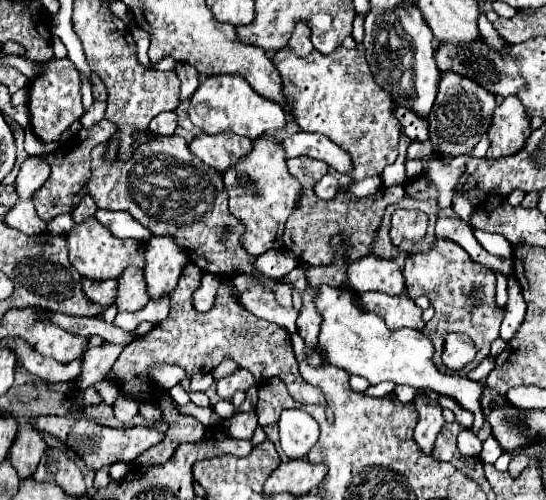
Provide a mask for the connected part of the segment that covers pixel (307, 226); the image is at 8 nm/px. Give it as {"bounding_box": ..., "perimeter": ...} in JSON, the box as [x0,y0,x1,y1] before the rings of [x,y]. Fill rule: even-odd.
{"bounding_box":[284,156,404,266],"perimeter":[[[296,156],[288,160],[288,172],[302,184],[300,192],[300,202],[296,204],[296,210],[290,214],[284,230],[284,246],[294,252],[294,256],[300,262],[306,262],[310,266],[324,266],[332,262],[334,250],[330,246],[330,236],[342,234],[346,242],[346,252],[348,252],[348,262],[354,262],[362,256],[368,256],[372,252],[372,242],[376,238],[376,232],[380,230],[380,222],[384,216],[384,210],[390,204],[398,204],[404,198],[404,188],[402,186],[380,186],[376,194],[358,198],[354,194],[338,194],[334,200],[320,200],[314,194],[314,182],[318,182],[326,172],[328,164],[306,158],[306,156]]]}

